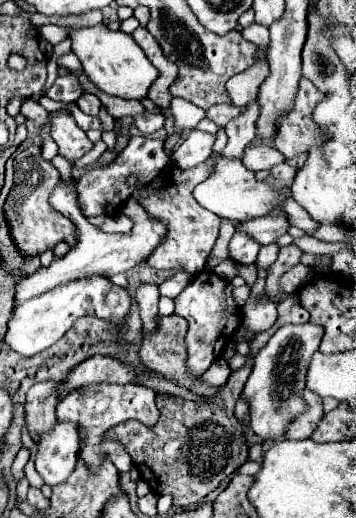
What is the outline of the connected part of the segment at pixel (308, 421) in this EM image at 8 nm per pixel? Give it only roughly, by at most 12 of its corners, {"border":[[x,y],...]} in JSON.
{"border":[[304,389],[306,411],[288,425],[288,439],[308,439],[324,415],[322,399]]}

